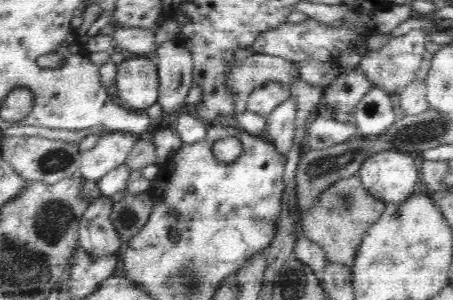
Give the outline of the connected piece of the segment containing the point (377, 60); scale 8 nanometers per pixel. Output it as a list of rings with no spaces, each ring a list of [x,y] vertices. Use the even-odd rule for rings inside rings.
[[[413,29],[404,36],[392,38],[380,50],[368,51],[356,70],[371,80],[374,87],[383,88],[389,93],[399,92],[417,79],[417,72],[425,54],[426,37],[423,29]]]

